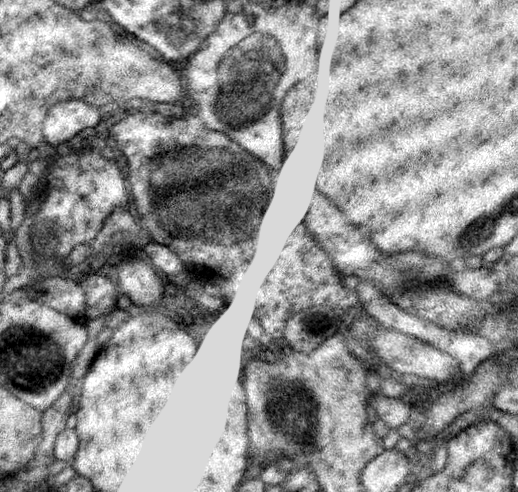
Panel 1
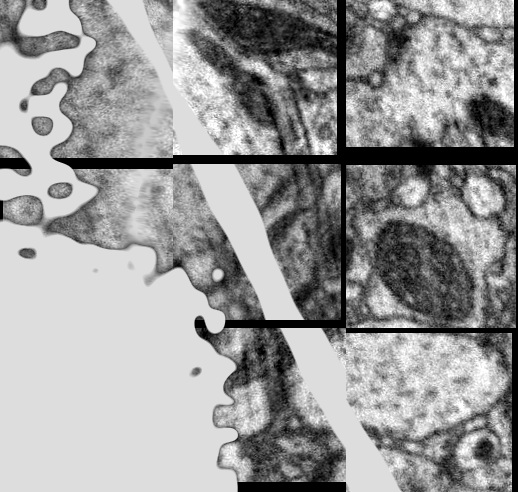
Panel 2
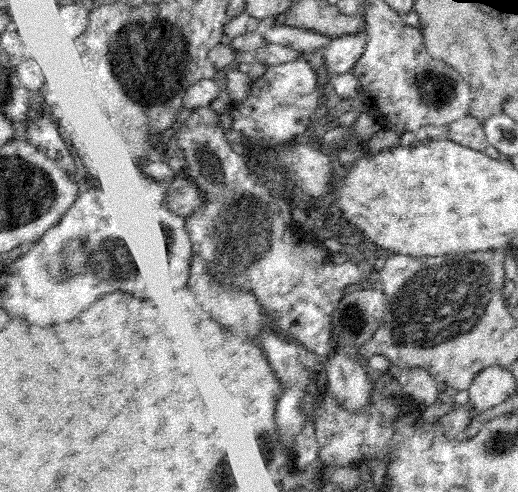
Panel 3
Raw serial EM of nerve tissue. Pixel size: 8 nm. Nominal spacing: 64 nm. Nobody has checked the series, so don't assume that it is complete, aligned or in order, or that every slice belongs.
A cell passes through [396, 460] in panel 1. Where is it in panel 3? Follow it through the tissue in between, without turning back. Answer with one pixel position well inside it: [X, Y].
[492, 388]

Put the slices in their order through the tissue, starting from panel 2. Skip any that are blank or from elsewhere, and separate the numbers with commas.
2, 3, 1

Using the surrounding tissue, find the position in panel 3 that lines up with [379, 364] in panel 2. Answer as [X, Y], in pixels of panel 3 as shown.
[401, 208]

